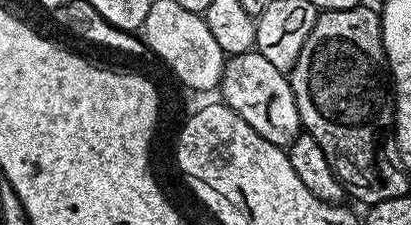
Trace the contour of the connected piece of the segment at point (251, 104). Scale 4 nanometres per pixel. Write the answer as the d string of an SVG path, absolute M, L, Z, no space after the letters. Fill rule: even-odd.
M253 49L231 56L224 64L218 91L224 94L221 95L223 102L234 109L234 113L238 113L238 117L254 129L254 133L266 137L266 141L286 149L301 134L300 114L289 76L274 69L274 65L270 65L270 61L266 61L259 51Z

